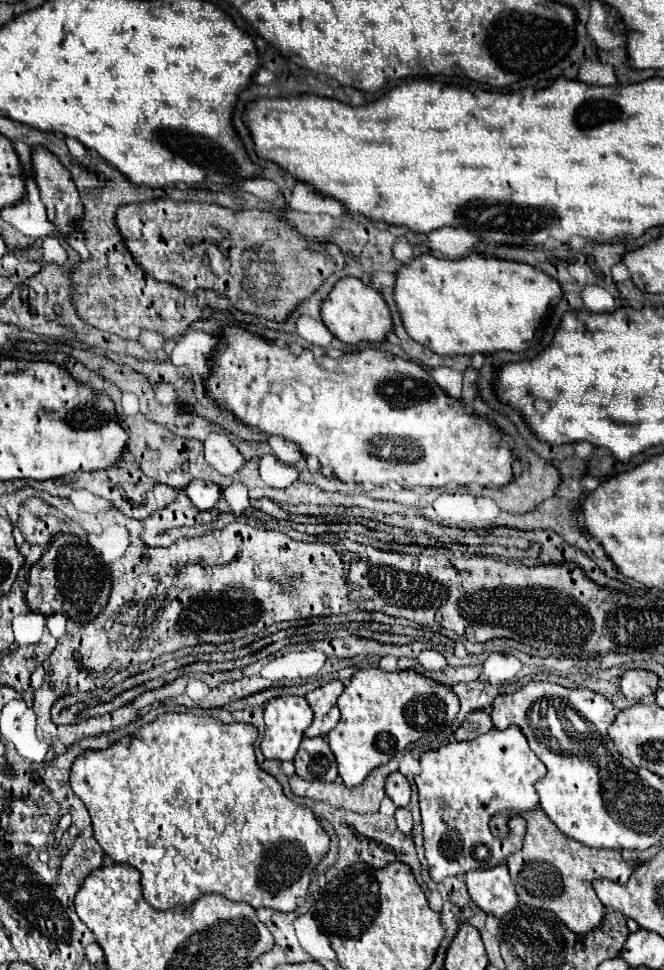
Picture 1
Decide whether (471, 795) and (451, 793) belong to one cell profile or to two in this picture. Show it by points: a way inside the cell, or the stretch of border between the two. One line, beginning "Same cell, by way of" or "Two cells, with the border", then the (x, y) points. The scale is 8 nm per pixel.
Same cell, by way of (460, 785)

